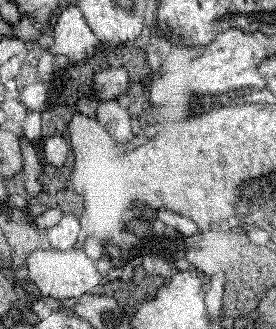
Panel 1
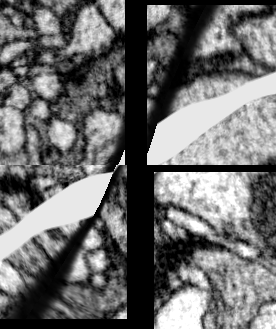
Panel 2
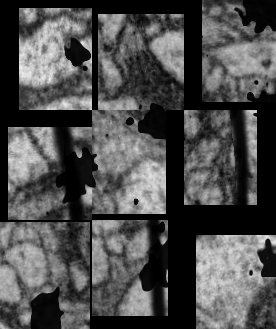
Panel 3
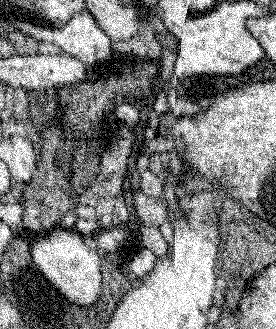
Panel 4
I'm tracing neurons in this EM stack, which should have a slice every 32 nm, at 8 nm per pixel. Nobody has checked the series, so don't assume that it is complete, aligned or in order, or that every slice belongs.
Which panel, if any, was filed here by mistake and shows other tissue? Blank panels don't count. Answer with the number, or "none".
none

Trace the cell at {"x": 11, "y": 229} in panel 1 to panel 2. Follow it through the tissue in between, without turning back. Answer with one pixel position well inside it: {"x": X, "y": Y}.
{"x": 21, "y": 202}

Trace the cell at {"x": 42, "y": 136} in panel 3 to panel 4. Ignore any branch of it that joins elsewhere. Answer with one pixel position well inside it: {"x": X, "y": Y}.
{"x": 114, "y": 10}

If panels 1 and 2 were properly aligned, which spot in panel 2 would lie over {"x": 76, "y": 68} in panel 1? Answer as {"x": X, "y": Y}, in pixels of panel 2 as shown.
{"x": 96, "y": 64}

